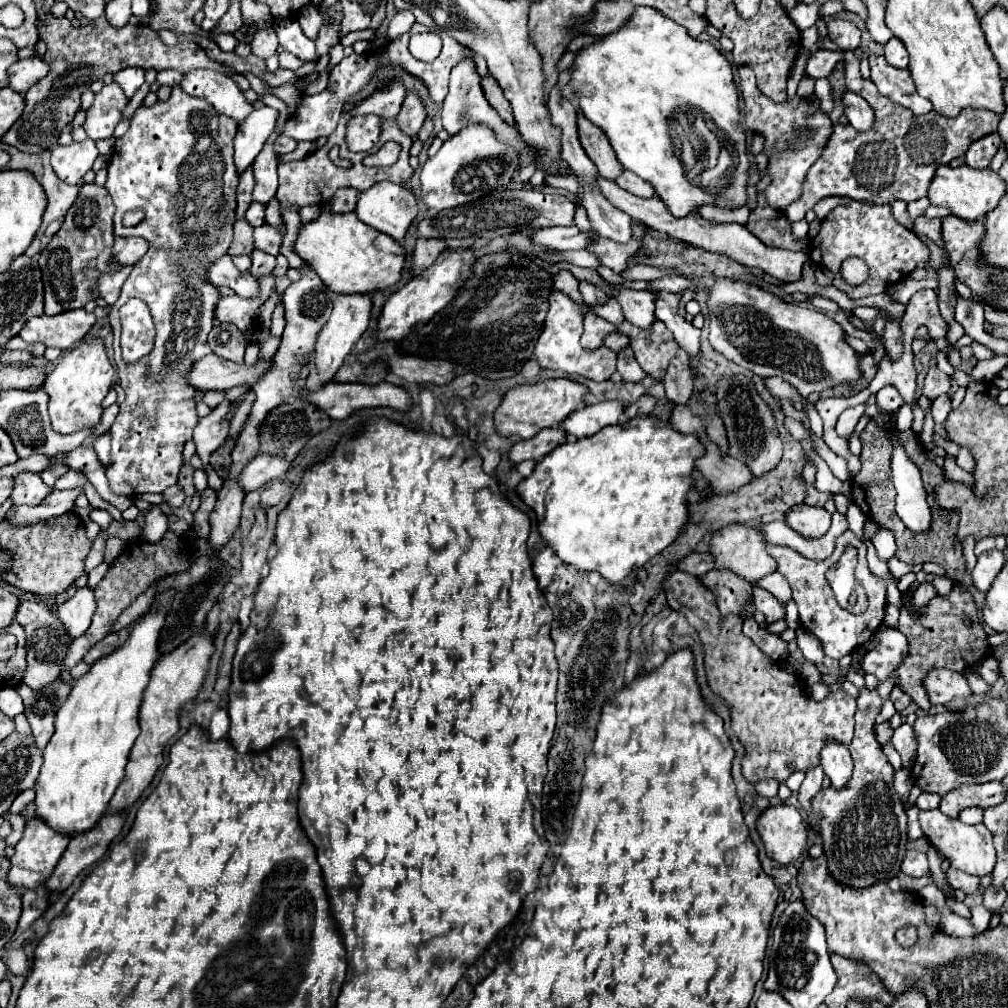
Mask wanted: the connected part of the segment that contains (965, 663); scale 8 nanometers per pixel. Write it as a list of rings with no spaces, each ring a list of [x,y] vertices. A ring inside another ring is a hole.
[[[954,585],[948,595],[936,595],[928,607],[918,611],[922,617],[912,617],[904,607],[900,611],[898,629],[906,635],[910,643],[910,651],[896,669],[898,673],[898,685],[902,685],[904,691],[912,697],[912,701],[928,711],[930,709],[930,697],[924,687],[924,679],[930,673],[930,669],[952,669],[952,671],[966,671],[974,665],[978,665],[984,657],[992,655],[992,645],[988,643],[988,633],[984,631],[978,615],[978,607],[974,603],[974,597],[970,591],[966,591],[960,585]],[[964,617],[972,619],[972,627],[964,625]]]

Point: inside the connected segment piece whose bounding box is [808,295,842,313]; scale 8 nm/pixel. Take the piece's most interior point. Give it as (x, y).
(816, 301)

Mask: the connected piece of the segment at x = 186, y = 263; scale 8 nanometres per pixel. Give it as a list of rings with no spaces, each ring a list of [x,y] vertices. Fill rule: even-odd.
[[[172,87],[172,95],[168,101],[164,103],[154,103],[152,107],[138,107],[136,109],[136,115],[132,119],[132,127],[130,131],[116,139],[116,145],[114,145],[114,153],[112,153],[112,159],[110,159],[110,165],[108,165],[108,181],[106,181],[106,189],[110,193],[110,197],[114,199],[114,205],[116,205],[116,213],[114,213],[114,235],[116,237],[142,237],[148,241],[148,253],[134,265],[132,273],[128,275],[124,287],[122,287],[122,293],[120,293],[120,299],[110,307],[110,325],[112,325],[112,333],[114,333],[114,361],[116,361],[116,367],[122,367],[122,375],[120,375],[120,387],[124,389],[126,393],[126,399],[124,403],[120,405],[120,413],[110,429],[112,433],[112,451],[110,451],[110,459],[112,463],[106,467],[106,477],[108,477],[108,483],[110,483],[110,491],[114,495],[136,495],[136,493],[162,493],[166,487],[170,485],[176,485],[178,481],[178,471],[182,467],[182,449],[184,449],[184,443],[192,439],[192,429],[194,425],[198,423],[198,413],[196,413],[196,401],[194,401],[194,393],[196,389],[188,385],[186,381],[186,373],[192,369],[192,365],[196,361],[200,361],[204,355],[212,353],[210,347],[206,345],[206,337],[210,333],[210,329],[214,327],[214,311],[216,311],[216,303],[220,299],[220,293],[218,293],[218,285],[210,283],[206,273],[208,273],[208,267],[226,255],[230,243],[232,243],[232,235],[234,235],[234,221],[236,221],[236,187],[238,187],[238,169],[234,165],[234,135],[236,135],[236,129],[238,129],[238,121],[228,117],[228,115],[222,115],[218,113],[216,109],[212,109],[204,99],[200,97],[192,97],[192,95],[186,95],[184,91],[180,91],[180,87]],[[132,209],[144,209],[146,217],[142,223],[134,225],[134,227],[124,227],[122,223],[122,217],[126,211],[132,211]],[[130,297],[138,297],[138,299],[144,299],[150,309],[152,309],[152,315],[154,315],[154,325],[156,325],[156,345],[154,345],[154,351],[150,355],[146,355],[140,363],[134,363],[134,365],[128,365],[124,363],[124,359],[120,357],[120,319],[118,319],[118,309],[130,299]]]

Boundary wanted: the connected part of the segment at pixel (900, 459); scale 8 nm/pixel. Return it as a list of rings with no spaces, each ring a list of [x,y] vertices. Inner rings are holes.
[[[880,411],[884,417],[888,417],[888,421],[880,427],[884,429],[886,433],[894,433],[892,437],[892,483],[896,487],[896,511],[898,511],[898,517],[904,521],[904,525],[912,531],[912,533],[926,533],[930,531],[930,525],[932,525],[932,509],[928,507],[928,491],[924,487],[924,481],[922,481],[922,473],[920,469],[910,461],[910,457],[906,455],[906,449],[900,441],[900,431],[896,427],[896,413],[890,413],[890,411]]]

